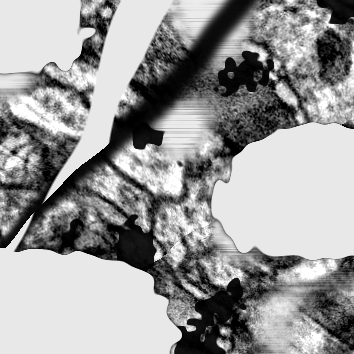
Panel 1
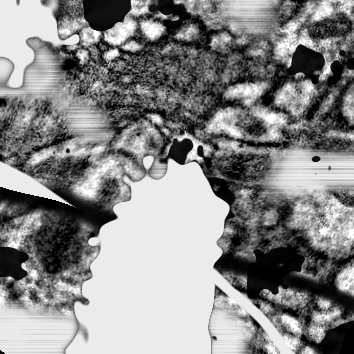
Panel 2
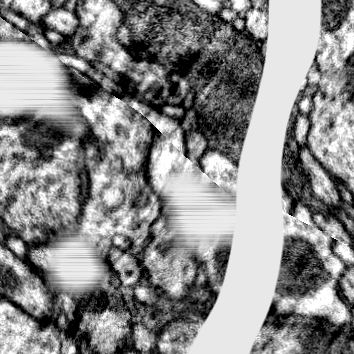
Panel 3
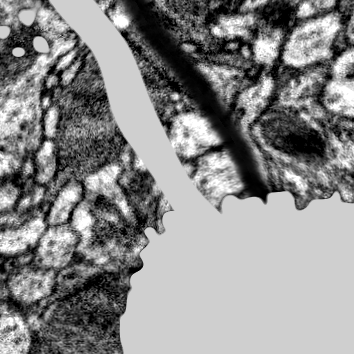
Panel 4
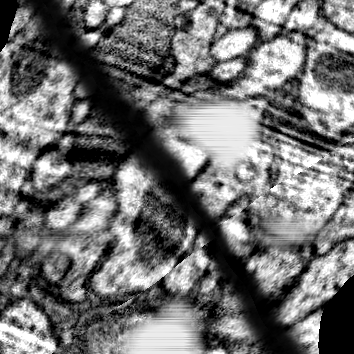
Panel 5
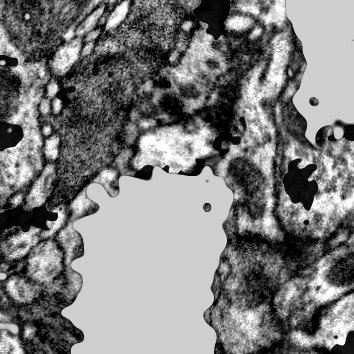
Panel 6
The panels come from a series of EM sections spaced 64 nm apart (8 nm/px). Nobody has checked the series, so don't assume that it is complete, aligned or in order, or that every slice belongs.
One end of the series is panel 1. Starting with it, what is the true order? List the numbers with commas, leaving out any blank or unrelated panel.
1, 5, 3, 6, 4, 2

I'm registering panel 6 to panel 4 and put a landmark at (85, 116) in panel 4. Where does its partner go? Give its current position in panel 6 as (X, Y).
(85, 129)

